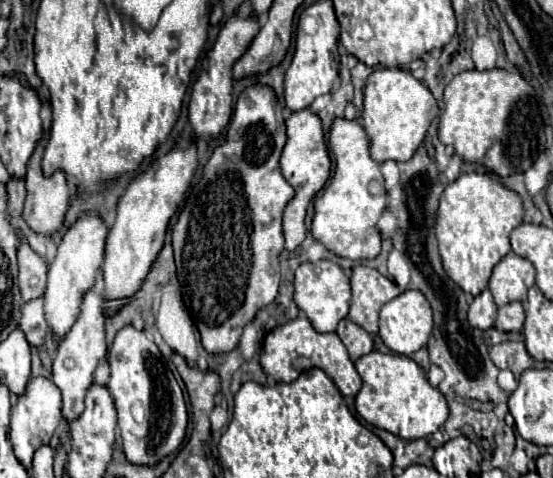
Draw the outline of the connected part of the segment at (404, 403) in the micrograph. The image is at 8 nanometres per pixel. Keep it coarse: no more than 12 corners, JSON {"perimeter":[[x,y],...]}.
{"perimeter":[[405,355],[355,361],[357,413],[413,441],[447,419],[447,401]]}

